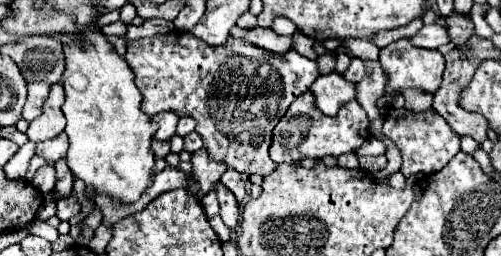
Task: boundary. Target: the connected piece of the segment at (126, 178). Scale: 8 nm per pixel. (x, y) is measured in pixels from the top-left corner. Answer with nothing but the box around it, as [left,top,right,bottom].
[60,29,156,203]

